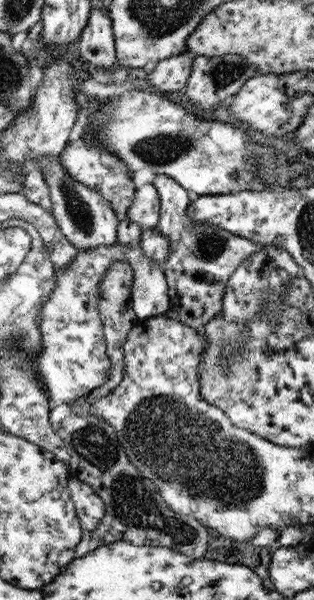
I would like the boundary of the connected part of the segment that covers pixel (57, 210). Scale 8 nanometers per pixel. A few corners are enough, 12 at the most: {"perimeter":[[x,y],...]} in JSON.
{"perimeter":[[38,157],[50,211],[75,249],[117,244],[119,218],[59,157]]}

